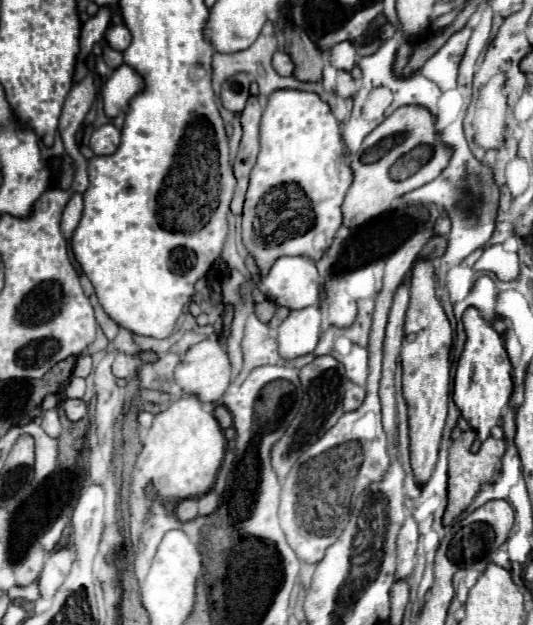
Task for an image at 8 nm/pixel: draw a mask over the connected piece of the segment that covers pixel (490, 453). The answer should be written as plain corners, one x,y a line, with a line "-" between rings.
470,429
470,431
462,431
460,437
454,441
454,445
450,447
450,465
448,465
448,475
450,475
450,481
448,481
448,507
446,507
446,513
444,513
444,519
442,523
444,525
450,525
474,499
474,495
480,491
480,485
486,483
486,481
492,481
498,465
500,465
500,459
504,455
504,441
502,439
494,439
494,437
488,437
480,451
478,453
472,453
470,451
470,445
472,441
476,439
476,433

